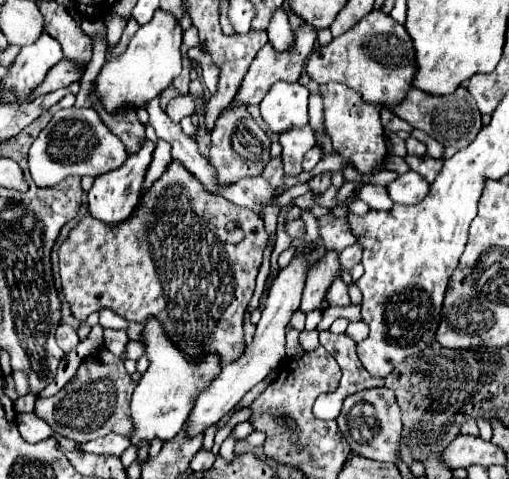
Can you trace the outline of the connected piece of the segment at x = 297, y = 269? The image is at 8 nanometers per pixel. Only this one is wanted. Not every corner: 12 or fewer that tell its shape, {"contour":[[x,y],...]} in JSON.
{"contour":[[307,243],[273,279],[253,343],[201,393],[205,433],[285,359],[285,327],[309,273]]}

